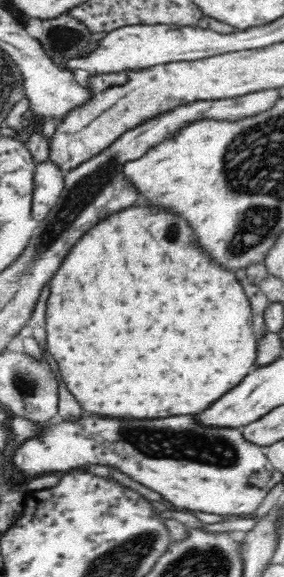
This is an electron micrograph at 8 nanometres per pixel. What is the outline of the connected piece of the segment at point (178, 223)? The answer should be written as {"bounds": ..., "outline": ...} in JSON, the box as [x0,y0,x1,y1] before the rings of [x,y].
{"bounds":[46,205,255,419],"outline":[[[133,205],[105,217],[75,243],[49,291],[46,345],[63,383],[89,413],[133,419],[201,413],[239,385],[255,363],[253,313],[241,283],[203,251],[191,225],[175,213]]]}

